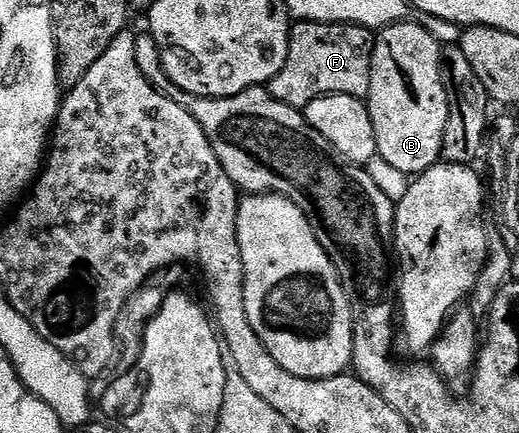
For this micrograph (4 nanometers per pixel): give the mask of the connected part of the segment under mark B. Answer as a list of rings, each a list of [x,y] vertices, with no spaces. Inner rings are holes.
[[[407,20],[381,27],[374,40],[372,56],[372,80],[368,105],[372,116],[372,126],[376,128],[378,157],[388,160],[407,176],[423,174],[428,168],[437,166],[442,158],[444,132],[450,116],[450,94],[446,90],[442,52],[444,46],[424,28],[421,21]]]

